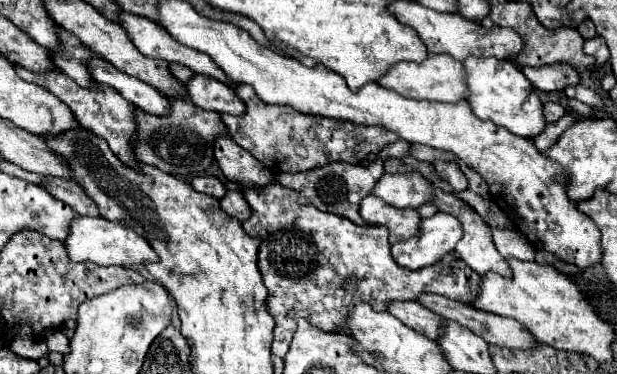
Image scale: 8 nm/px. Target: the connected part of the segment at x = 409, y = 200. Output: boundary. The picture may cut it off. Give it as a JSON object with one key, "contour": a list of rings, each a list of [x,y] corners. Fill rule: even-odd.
{"contour":[[[420,172],[384,174],[374,186],[374,196],[396,208],[420,208],[434,196],[434,186]]]}

